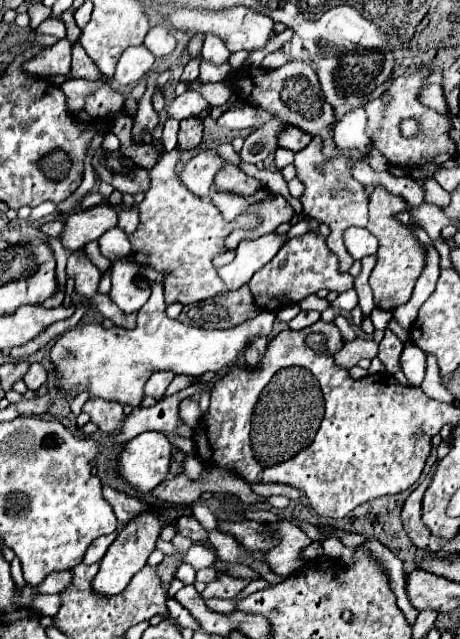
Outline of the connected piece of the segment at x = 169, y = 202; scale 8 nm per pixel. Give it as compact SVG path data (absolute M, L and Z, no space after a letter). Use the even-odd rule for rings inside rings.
M173 148L171 152L165 152L163 158L155 164L151 190L138 204L141 222L129 236L129 240L133 248L139 248L131 254L139 264L153 266L157 270L169 270L169 276L165 280L165 302L181 302L185 306L205 298L213 298L227 290L223 286L223 280L217 276L213 258L225 250L223 242L233 228L253 228L257 224L257 218L253 214L243 214L235 222L225 222L217 206L213 206L209 198L189 194L183 182L179 182L175 170L177 160L179 148Z

